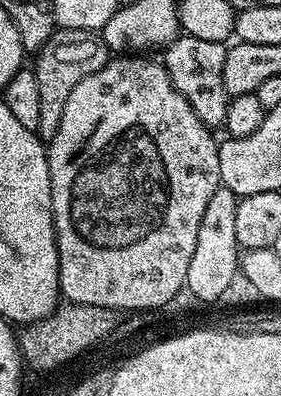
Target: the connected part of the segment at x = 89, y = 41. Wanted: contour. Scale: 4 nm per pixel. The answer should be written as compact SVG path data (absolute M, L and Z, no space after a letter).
M56 28L48 41L34 54L33 68L37 75L39 88L41 123L38 127L40 138L50 139L61 123L61 114L65 112L65 102L73 87L85 79L85 75L93 75L93 71L101 71L109 60L109 50L102 36L94 29Z

